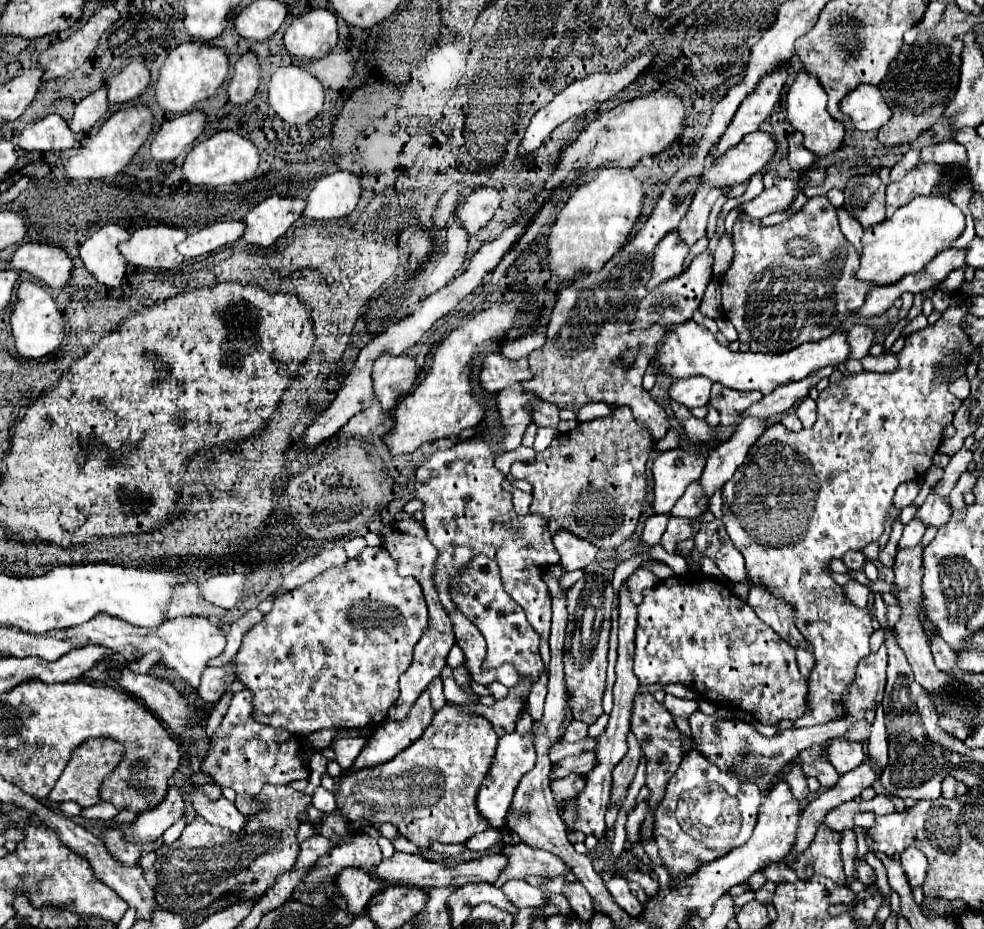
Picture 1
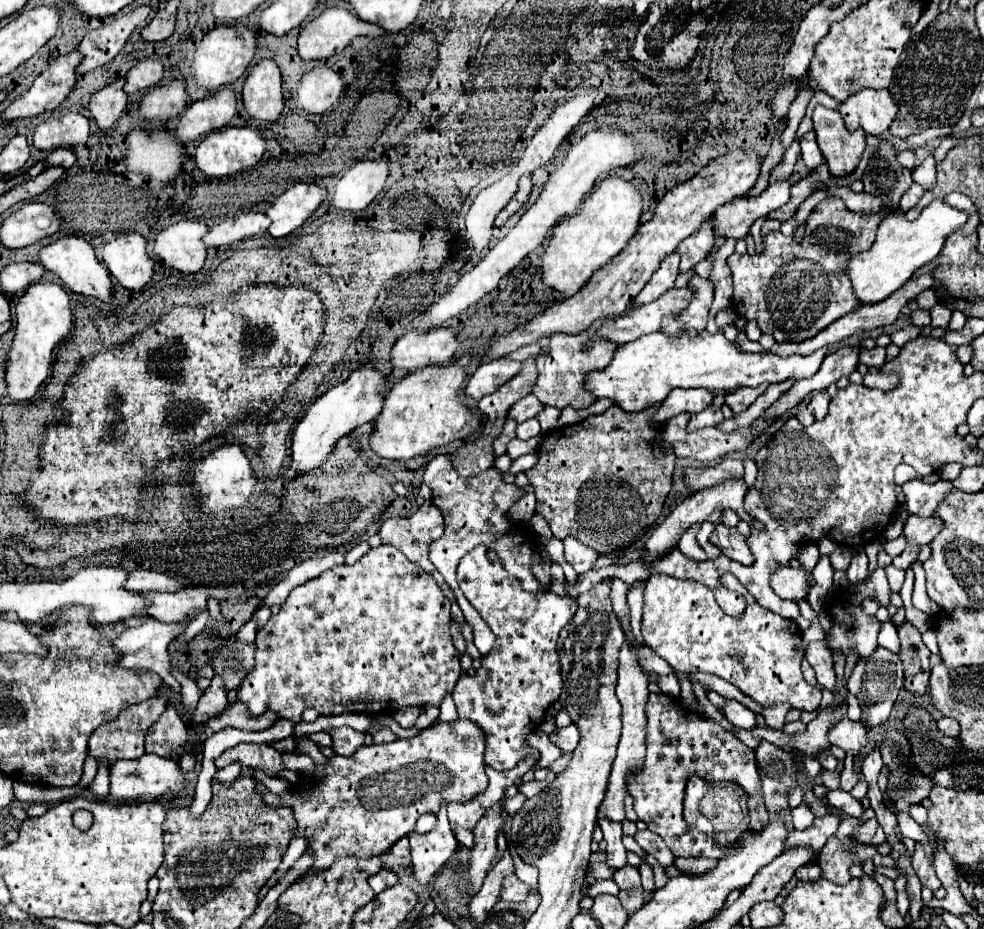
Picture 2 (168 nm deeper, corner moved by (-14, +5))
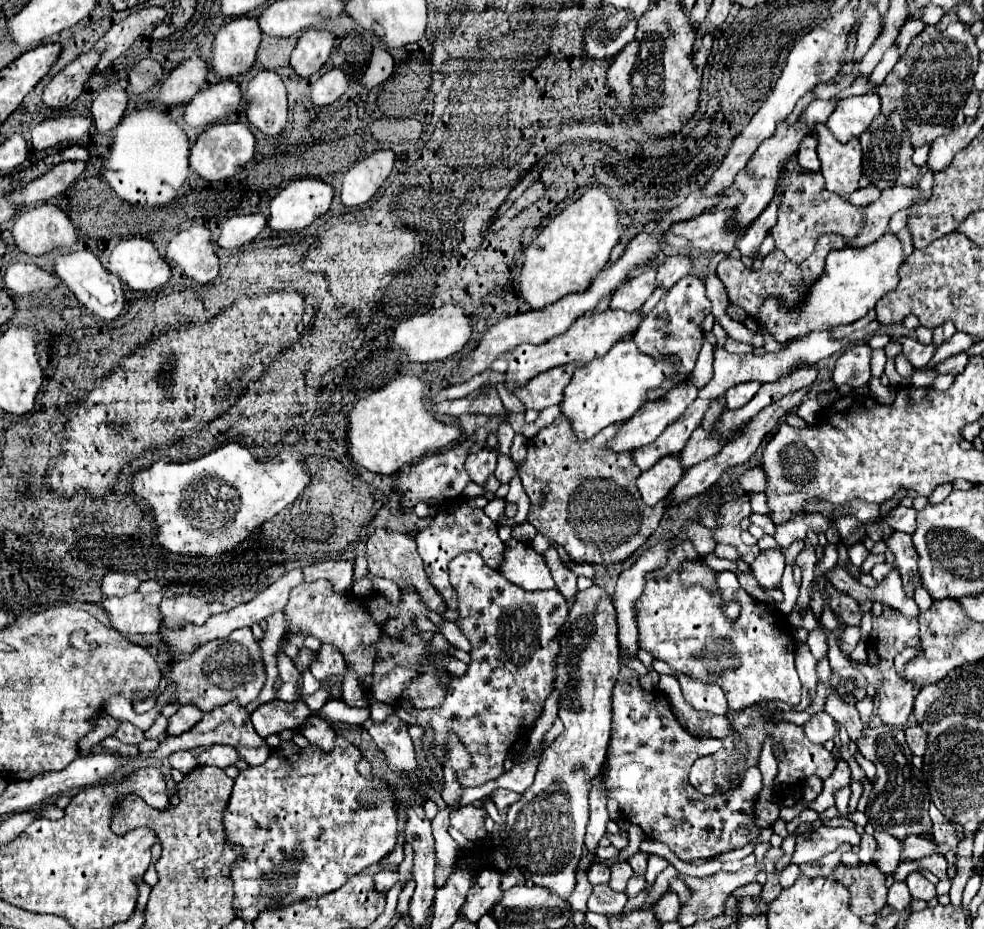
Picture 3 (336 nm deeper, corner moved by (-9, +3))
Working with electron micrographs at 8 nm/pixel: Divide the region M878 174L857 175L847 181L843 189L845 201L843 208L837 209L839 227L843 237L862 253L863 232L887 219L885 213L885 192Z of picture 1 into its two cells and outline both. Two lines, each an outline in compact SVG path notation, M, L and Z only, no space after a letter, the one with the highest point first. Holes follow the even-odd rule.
M878 174L857 175L850 178L846 188L843 189L844 210L858 220L865 230L887 219L885 213L887 187L880 180Z
M839 208L837 211L839 227L842 231L843 237L846 237L847 241L856 248L858 254L861 254L863 249L861 240L865 229L863 229L862 224L848 214L844 208Z

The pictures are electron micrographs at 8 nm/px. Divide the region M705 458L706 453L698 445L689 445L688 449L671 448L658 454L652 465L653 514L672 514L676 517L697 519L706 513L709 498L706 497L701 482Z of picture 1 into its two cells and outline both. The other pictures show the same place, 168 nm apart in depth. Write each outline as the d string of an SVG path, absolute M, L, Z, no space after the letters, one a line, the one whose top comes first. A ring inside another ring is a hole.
M689 445L688 449L671 448L658 454L652 465L653 490L653 514L669 514L676 501L684 495L689 484L702 476L705 466L706 453L698 445Z
M701 478L689 484L684 495L676 501L669 514L676 517L688 517L697 519L704 515L708 509L709 498L706 497Z

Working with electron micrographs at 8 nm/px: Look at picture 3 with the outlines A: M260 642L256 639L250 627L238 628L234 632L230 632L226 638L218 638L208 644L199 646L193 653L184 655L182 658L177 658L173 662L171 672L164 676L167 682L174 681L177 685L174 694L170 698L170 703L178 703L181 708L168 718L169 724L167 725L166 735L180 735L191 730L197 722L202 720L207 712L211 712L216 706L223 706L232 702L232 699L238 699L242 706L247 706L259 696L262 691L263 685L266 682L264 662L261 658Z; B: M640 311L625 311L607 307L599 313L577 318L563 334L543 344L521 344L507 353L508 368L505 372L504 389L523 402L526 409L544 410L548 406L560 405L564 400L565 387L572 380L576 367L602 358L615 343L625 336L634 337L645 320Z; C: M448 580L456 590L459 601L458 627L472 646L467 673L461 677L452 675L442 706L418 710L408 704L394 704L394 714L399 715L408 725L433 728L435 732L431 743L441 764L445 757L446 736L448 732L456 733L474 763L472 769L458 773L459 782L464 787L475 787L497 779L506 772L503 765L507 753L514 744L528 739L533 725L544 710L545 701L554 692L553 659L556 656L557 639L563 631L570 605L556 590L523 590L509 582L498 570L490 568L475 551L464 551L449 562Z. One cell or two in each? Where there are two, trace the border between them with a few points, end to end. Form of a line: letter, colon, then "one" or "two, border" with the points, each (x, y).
A: two, border (181, 705), (192, 703), (205, 713)
B: two, border (576, 366), (572, 363), (551, 366), (535, 374), (524, 385), (513, 392)
C: one

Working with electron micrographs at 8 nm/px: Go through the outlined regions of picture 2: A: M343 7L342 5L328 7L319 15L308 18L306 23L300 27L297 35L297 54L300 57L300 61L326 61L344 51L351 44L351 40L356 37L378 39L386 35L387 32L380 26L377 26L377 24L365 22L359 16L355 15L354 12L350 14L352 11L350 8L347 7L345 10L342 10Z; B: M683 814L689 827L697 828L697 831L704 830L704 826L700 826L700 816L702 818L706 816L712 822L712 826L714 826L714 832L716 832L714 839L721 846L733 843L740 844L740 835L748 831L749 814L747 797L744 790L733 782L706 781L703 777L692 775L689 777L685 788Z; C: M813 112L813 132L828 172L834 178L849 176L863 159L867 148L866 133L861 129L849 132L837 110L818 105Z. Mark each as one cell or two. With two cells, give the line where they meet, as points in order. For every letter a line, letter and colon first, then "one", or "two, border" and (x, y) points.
A: one
B: one
C: one

